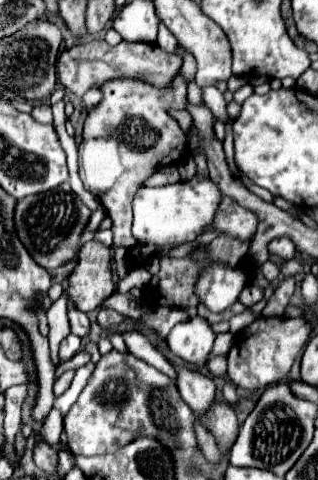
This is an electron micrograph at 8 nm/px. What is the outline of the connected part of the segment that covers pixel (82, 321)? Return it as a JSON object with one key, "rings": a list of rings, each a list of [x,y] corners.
{"rings":[[[68,305],[68,317],[70,317],[72,333],[82,337],[82,339],[88,337],[88,333],[90,333],[90,319],[88,319],[88,315],[78,311],[74,305]]]}

